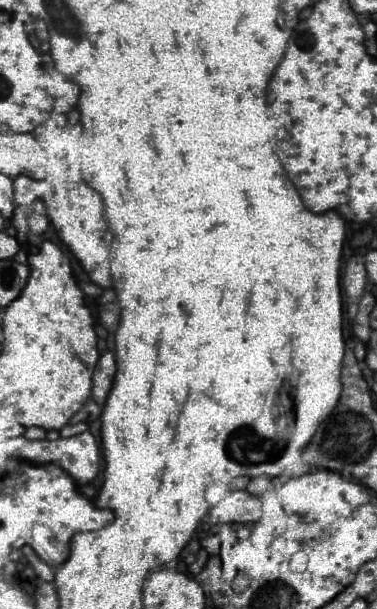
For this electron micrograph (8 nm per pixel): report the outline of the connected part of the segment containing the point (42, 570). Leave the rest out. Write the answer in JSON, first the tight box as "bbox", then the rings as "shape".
{"bbox":[21,545,55,581],"shape":[[[23,545],[21,547],[21,553],[25,555],[25,559],[35,567],[35,571],[37,571],[37,575],[43,579],[43,581],[53,581],[53,577],[55,577],[55,569],[53,567],[49,567],[37,553],[35,553],[35,549],[33,547],[29,547],[29,545]]]}

